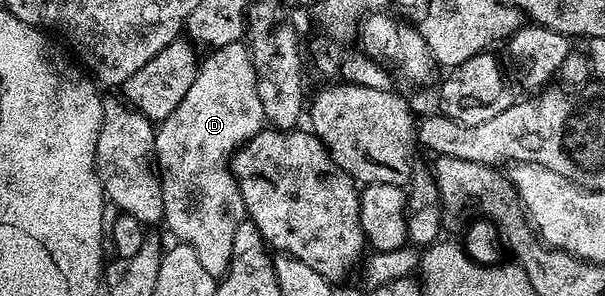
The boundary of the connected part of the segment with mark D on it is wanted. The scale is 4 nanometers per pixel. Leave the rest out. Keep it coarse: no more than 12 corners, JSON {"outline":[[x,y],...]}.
{"outline":[[248,47],[212,49],[156,125],[164,227],[229,269],[233,155],[266,118]]}

